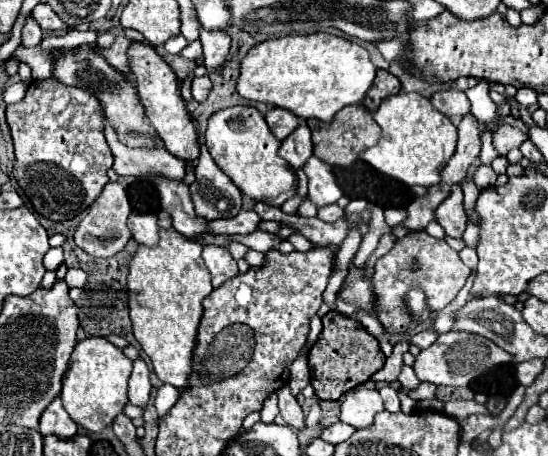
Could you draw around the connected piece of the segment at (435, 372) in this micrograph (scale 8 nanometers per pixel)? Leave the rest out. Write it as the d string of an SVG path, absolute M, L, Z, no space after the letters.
M448 331L448 333L440 335L434 345L420 351L420 355L416 357L416 363L414 363L414 371L420 381L462 387L462 385L468 385L468 381L488 373L490 369L512 363L512 361L514 361L514 357L508 351L504 351L496 343L488 341L486 337L460 333L460 331Z

